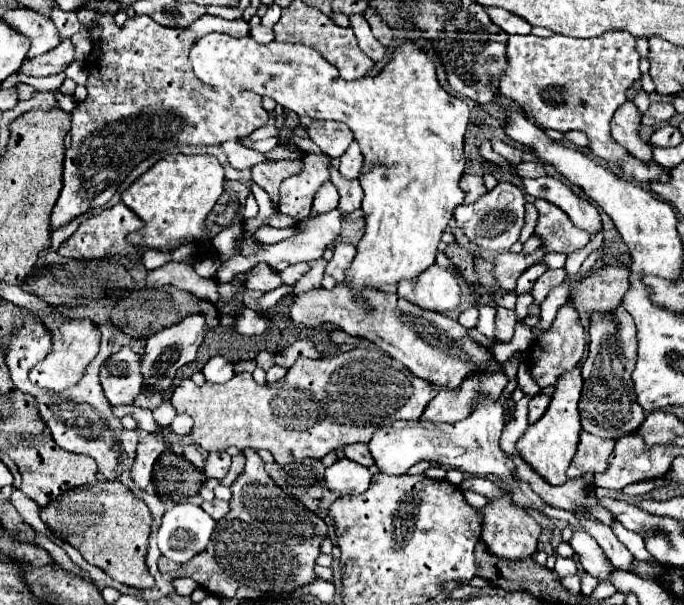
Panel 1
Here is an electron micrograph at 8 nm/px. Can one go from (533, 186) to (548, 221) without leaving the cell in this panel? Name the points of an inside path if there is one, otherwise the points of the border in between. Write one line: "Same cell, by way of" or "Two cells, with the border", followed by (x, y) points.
Two cells, with the border (537, 200), (543, 199), (553, 203), (564, 211), (572, 220), (572, 223), (576, 224), (577, 228), (587, 231), (591, 236)

